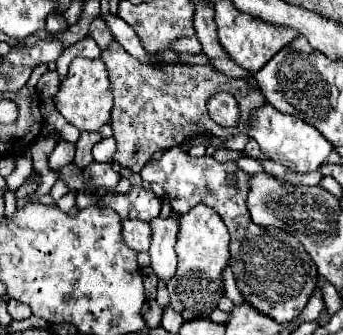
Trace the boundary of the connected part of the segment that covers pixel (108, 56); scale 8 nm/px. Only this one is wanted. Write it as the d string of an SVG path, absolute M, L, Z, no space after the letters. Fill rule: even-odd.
M111 43L111 47L103 51L101 59L107 65L111 89L115 95L111 127L113 137L117 139L117 151L113 155L113 161L129 167L135 173L141 171L141 167L151 159L153 153L177 147L195 135L209 133L225 139L239 133L249 135L249 119L253 109L259 109L263 103L267 103L263 93L251 87L249 81L225 77L211 65L141 63L131 57L119 43ZM217 91L227 91L237 99L241 109L241 121L237 127L221 127L211 121L207 113L207 99Z

